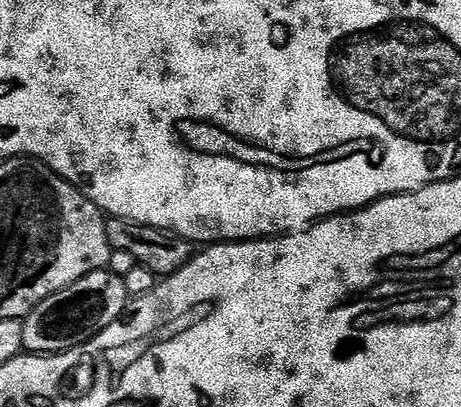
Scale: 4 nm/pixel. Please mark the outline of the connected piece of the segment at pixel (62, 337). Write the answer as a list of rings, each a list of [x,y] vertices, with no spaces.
[[[109,268],[97,269],[84,279],[76,279],[64,291],[48,295],[44,303],[36,306],[22,321],[24,327],[24,350],[30,355],[67,353],[88,343],[100,331],[116,323],[128,308],[131,300],[124,287],[124,277],[111,273]]]

